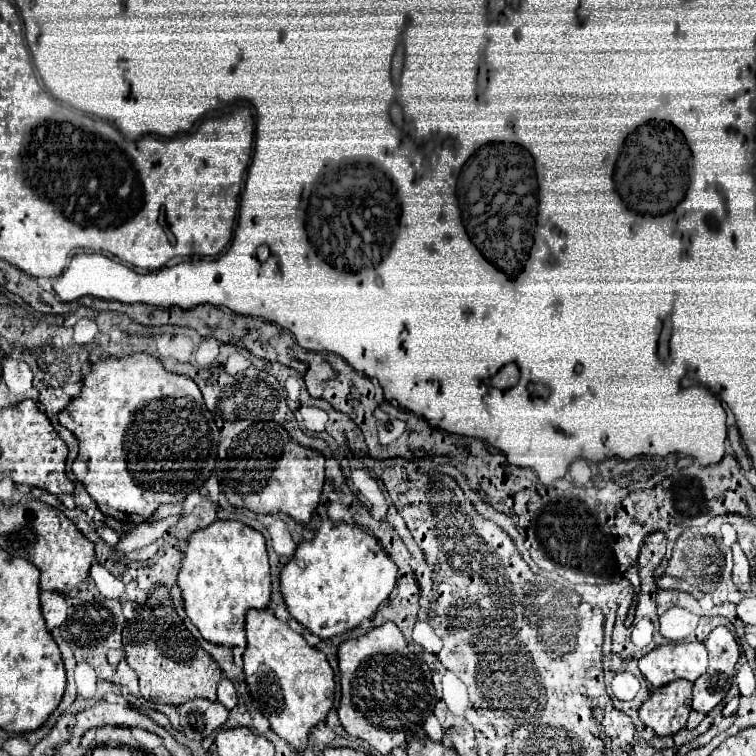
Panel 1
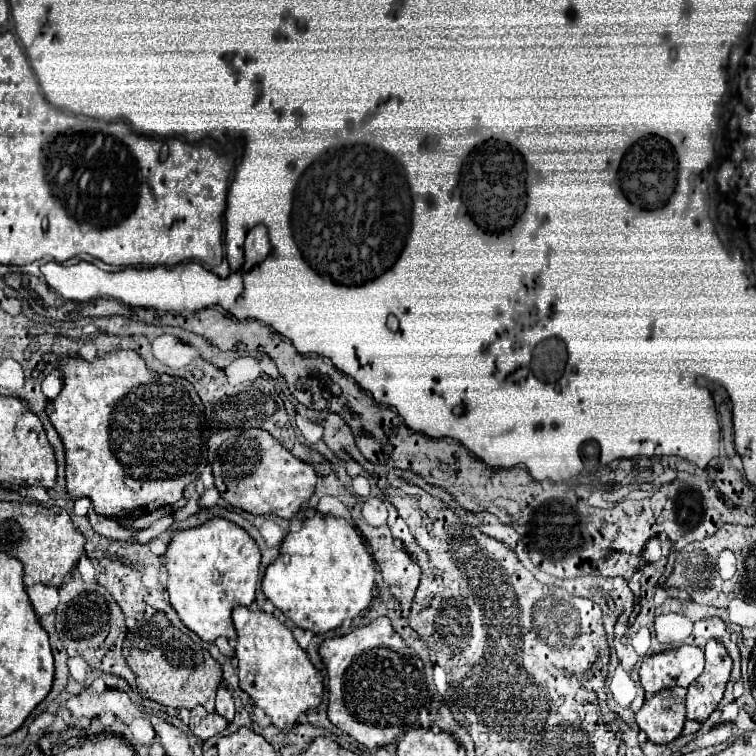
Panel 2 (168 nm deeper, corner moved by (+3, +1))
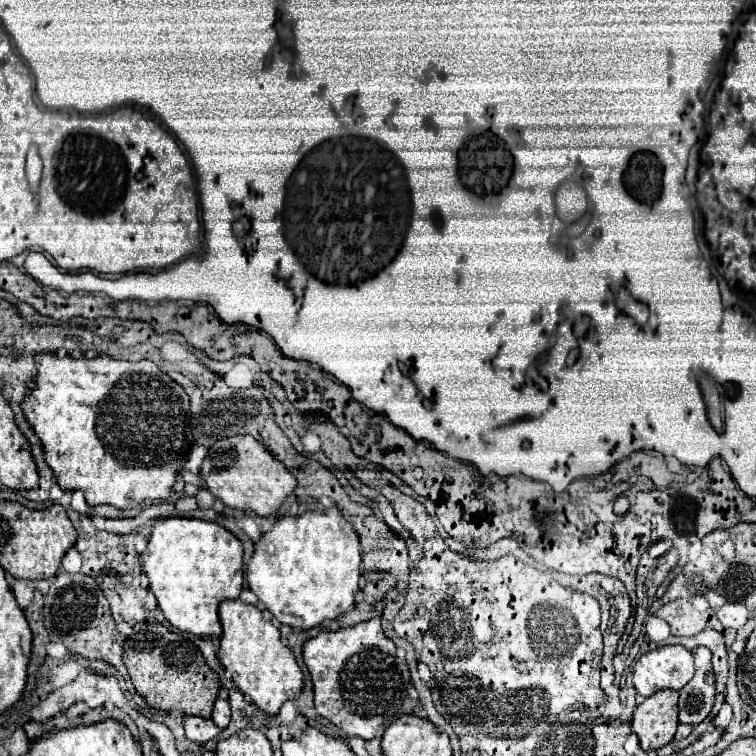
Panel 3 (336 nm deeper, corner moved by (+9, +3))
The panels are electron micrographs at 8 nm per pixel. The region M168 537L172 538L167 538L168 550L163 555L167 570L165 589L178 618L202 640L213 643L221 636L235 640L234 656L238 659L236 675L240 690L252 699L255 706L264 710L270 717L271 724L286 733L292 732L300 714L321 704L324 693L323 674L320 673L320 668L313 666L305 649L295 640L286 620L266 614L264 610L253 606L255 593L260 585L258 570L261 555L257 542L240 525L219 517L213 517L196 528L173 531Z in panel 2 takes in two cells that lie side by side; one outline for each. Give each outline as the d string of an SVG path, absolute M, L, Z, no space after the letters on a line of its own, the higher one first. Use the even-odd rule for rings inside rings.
M213 517L196 528L173 531L168 537L172 538L167 538L168 550L163 555L167 570L165 589L178 618L202 640L213 643L221 636L235 640L237 634L232 622L232 609L236 606L253 606L255 593L260 585L258 570L261 555L257 542L240 525L219 517Z
M236 606L232 609L232 622L236 630L234 656L238 659L236 675L239 679L239 688L252 699L255 706L264 710L274 726L286 733L292 732L297 724L300 714L317 708L322 702L323 674L313 666L305 649L302 649L299 642L286 625L286 620L277 618L273 614L266 614L255 606Z

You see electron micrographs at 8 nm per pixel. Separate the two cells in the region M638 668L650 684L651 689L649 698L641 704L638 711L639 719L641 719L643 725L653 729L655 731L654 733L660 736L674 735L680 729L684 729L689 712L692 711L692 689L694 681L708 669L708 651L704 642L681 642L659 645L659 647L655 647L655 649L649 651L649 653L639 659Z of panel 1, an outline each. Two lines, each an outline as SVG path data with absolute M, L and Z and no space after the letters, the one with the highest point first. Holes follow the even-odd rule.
M704 642L659 645L639 659L638 668L651 690L674 679L694 682L708 669L708 651Z
M674 679L651 690L638 711L643 725L660 736L674 735L684 729L692 711L693 686L694 682L687 679Z

